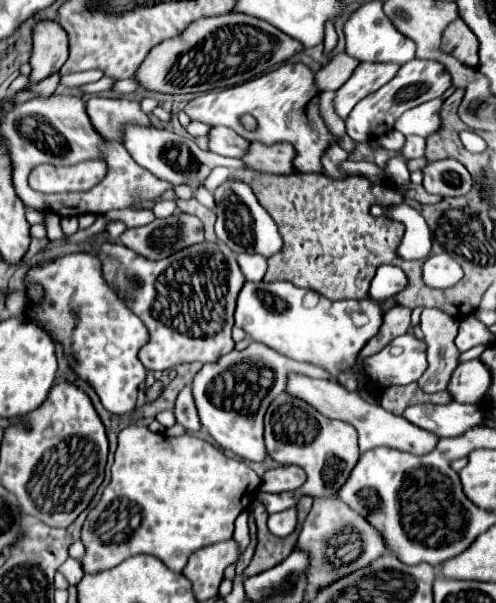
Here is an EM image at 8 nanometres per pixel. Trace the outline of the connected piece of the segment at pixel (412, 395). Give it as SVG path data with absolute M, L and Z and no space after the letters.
M417 383L385 387L385 389L381 391L381 397L379 397L381 407L387 409L389 413L393 413L393 415L403 415L403 411L405 411L409 405L418 403L446 404L452 400L452 396L447 391L426 394Z

